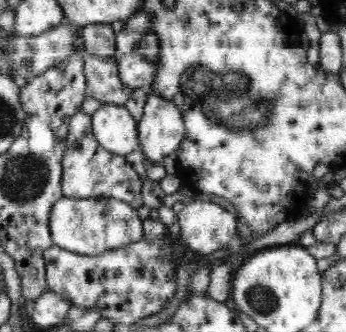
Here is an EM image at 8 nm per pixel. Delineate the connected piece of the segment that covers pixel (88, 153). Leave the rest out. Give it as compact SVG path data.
M82 111L75 113L70 118L69 132L67 135L67 147L63 156L62 183L63 195L68 200L88 199L112 199L125 201L134 209L138 209L144 200L142 197L142 179L134 170L134 167L126 160L125 156L111 153L100 146L99 141L94 137L92 129L92 116Z

